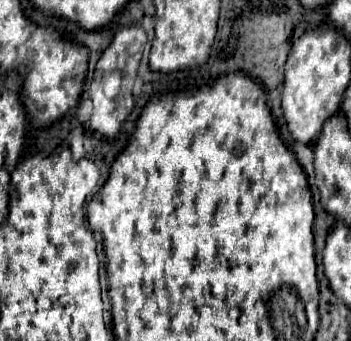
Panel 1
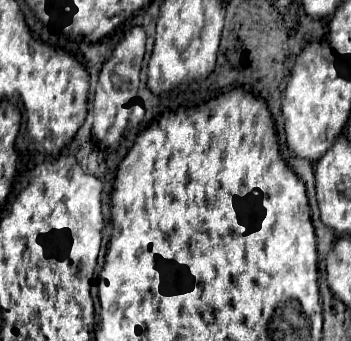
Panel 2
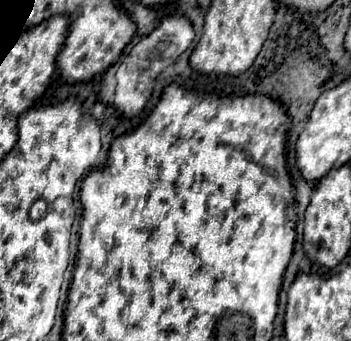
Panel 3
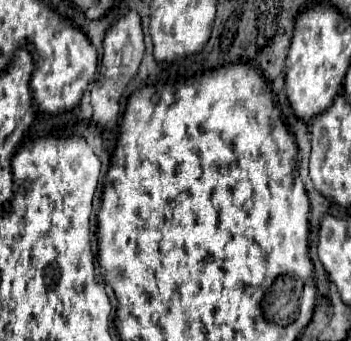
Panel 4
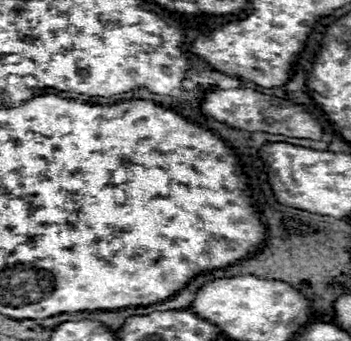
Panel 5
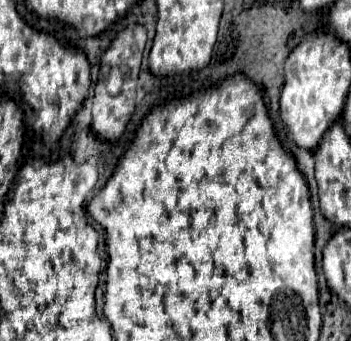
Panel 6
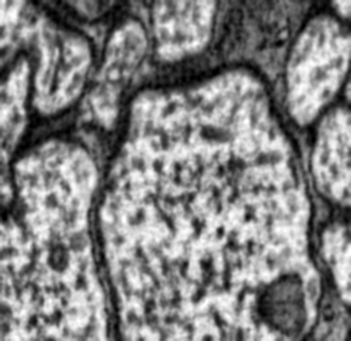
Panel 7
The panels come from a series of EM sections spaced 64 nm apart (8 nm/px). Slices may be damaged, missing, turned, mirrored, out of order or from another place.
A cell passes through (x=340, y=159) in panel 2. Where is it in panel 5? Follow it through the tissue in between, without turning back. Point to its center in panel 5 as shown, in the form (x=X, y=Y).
(x=160, y=336)

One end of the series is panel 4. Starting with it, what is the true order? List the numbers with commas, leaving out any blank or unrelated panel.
4, 7, 3, 1, 6, 5, 2

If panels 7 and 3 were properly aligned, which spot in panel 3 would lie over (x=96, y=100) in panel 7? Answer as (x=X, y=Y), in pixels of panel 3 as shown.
(x=124, y=78)

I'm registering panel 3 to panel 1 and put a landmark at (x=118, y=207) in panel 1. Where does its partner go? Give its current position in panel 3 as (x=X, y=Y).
(x=109, y=186)

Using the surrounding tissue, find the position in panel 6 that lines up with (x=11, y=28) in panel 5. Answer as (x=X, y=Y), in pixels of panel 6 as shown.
(x=31, y=334)

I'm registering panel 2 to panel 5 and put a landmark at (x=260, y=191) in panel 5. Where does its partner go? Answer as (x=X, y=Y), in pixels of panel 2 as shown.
(x=197, y=86)

